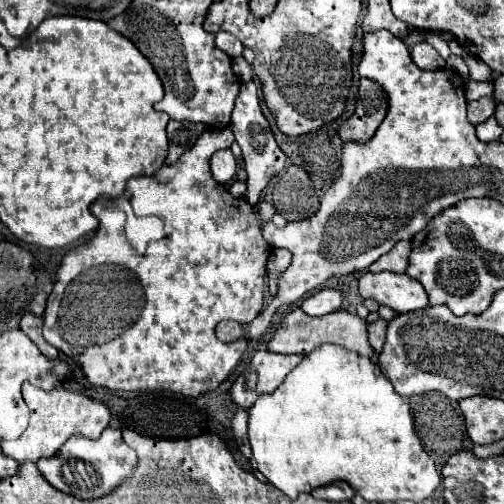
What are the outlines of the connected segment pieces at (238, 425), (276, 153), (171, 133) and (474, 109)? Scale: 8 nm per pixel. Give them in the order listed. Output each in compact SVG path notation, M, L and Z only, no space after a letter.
M237 410L235 416L233 416L233 434L235 434L239 450L247 458L251 458L251 446L249 446L249 440L247 440L247 420L249 420L249 414L243 412L243 410Z
M247 82L241 86L241 92L235 100L235 110L233 110L233 116L231 116L231 130L235 134L235 140L237 144L241 146L241 152L243 152L243 162L245 162L245 172L247 172L247 190L245 190L245 200L255 206L259 202L259 196L261 196L261 190L269 184L269 180L279 174L283 168L285 168L285 154L281 152L281 148L277 146L271 130L269 130L269 124L261 112L261 106L259 106L259 94L257 94L257 84L255 82Z
M171 120L167 124L167 136L169 136L169 154L165 164L173 164L179 160L181 154L193 148L197 138L207 130L207 126L199 126L193 122L177 122Z
M482 97L476 101L470 102L467 105L467 118L477 124L477 122L483 122L485 118L493 116L495 112L495 100L491 97Z

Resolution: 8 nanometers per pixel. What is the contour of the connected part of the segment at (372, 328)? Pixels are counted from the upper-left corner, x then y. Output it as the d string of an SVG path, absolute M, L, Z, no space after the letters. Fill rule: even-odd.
M379 318L379 320L375 320L373 324L369 324L369 342L371 342L371 346L375 348L377 354L379 354L381 348L383 348L385 332L387 332L387 320Z

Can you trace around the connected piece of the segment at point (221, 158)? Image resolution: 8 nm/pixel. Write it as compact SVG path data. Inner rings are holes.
M219 150L213 158L211 158L211 174L219 184L227 184L233 176L235 176L237 164L235 164L235 156L233 152L227 150Z

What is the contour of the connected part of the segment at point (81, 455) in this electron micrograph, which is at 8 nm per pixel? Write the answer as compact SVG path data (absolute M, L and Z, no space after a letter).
M105 428L99 440L85 440L81 436L69 438L57 454L53 454L51 458L41 458L37 462L37 468L45 474L45 480L51 486L55 486L57 490L73 494L73 496L83 498L83 500L91 500L91 498L99 498L99 496L109 494L127 476L131 476L135 462L137 462L137 456L123 442L121 430Z

